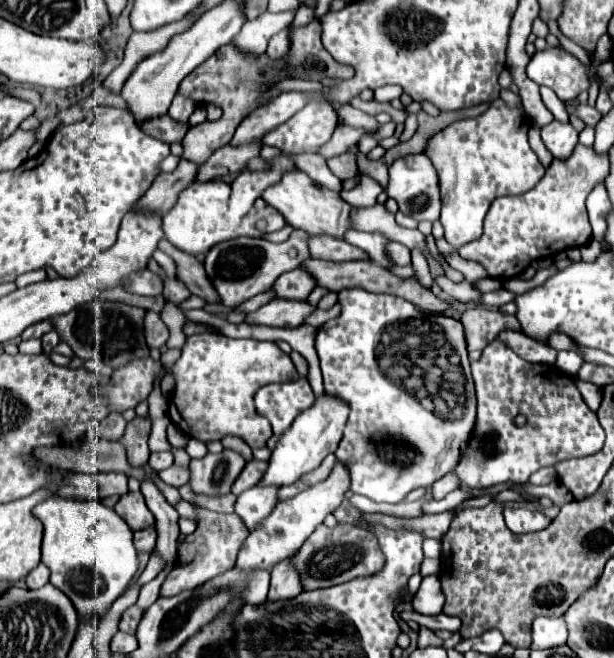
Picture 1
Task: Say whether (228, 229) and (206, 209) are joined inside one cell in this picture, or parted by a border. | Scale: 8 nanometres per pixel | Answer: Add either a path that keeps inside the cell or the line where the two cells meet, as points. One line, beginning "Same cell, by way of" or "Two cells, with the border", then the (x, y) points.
Same cell, by way of (218, 219)

